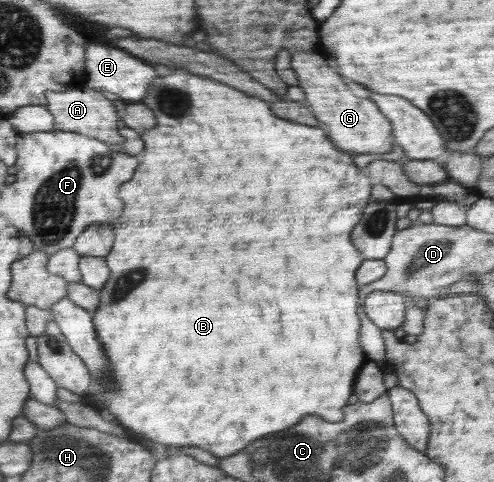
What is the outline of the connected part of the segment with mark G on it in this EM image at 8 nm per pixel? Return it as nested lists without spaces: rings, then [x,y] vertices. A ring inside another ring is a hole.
[[[320,49],[292,52],[290,65],[298,77],[298,86],[305,93],[304,102],[310,106],[312,114],[328,127],[327,136],[338,148],[351,154],[380,155],[392,151],[396,142],[390,120],[372,99],[359,98],[352,93]]]

